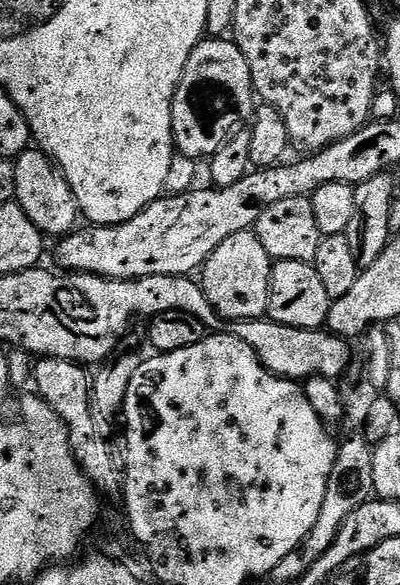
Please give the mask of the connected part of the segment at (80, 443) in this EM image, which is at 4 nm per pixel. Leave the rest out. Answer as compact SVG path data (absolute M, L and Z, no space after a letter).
M48 356L33 365L33 382L38 387L35 388L37 395L47 400L58 412L58 417L66 423L70 449L74 452L83 474L94 483L99 493L114 492L117 488L119 491L120 464L119 461L118 464L114 461L114 452L110 449L105 434L98 429L100 420L90 404L91 373L77 360L61 360Z

